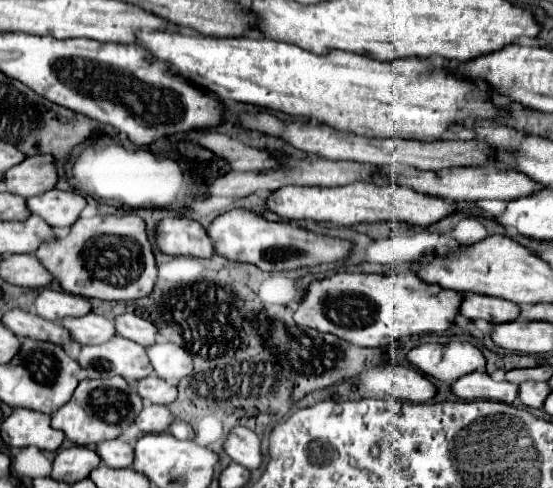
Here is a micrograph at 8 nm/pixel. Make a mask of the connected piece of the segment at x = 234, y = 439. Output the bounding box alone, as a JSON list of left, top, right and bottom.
[223,427,261,469]

